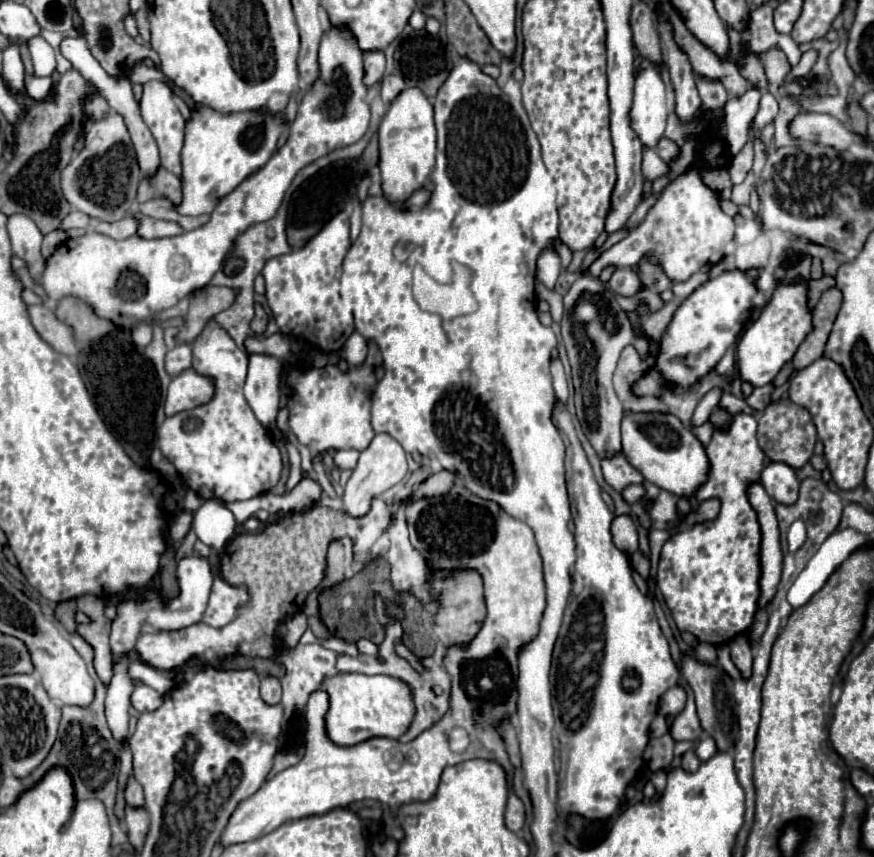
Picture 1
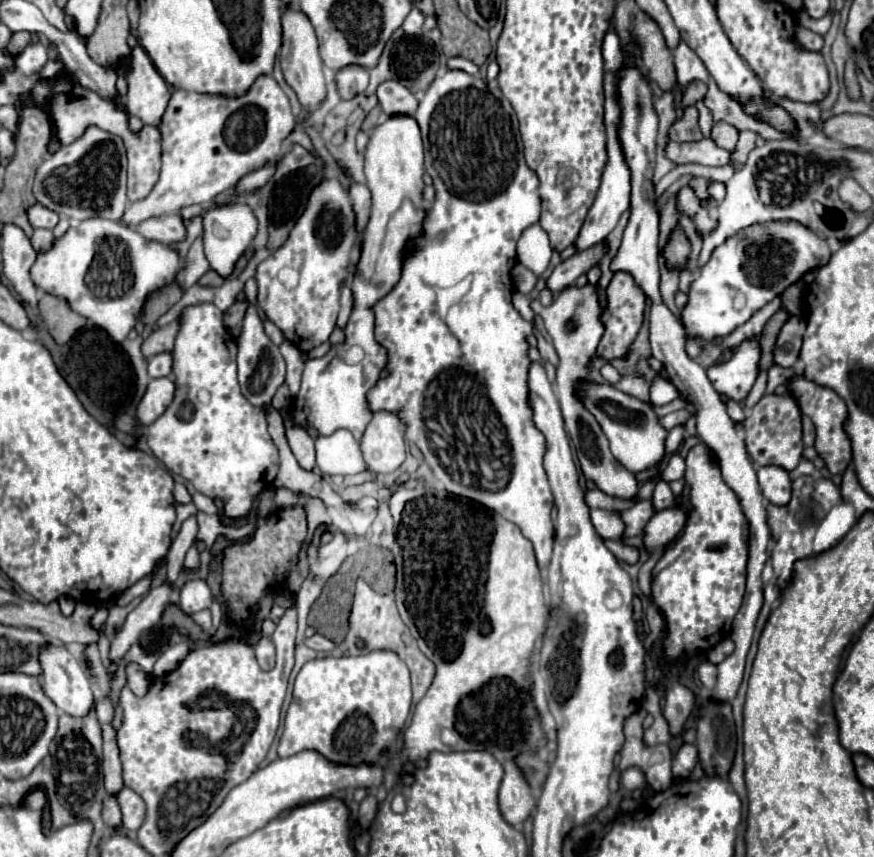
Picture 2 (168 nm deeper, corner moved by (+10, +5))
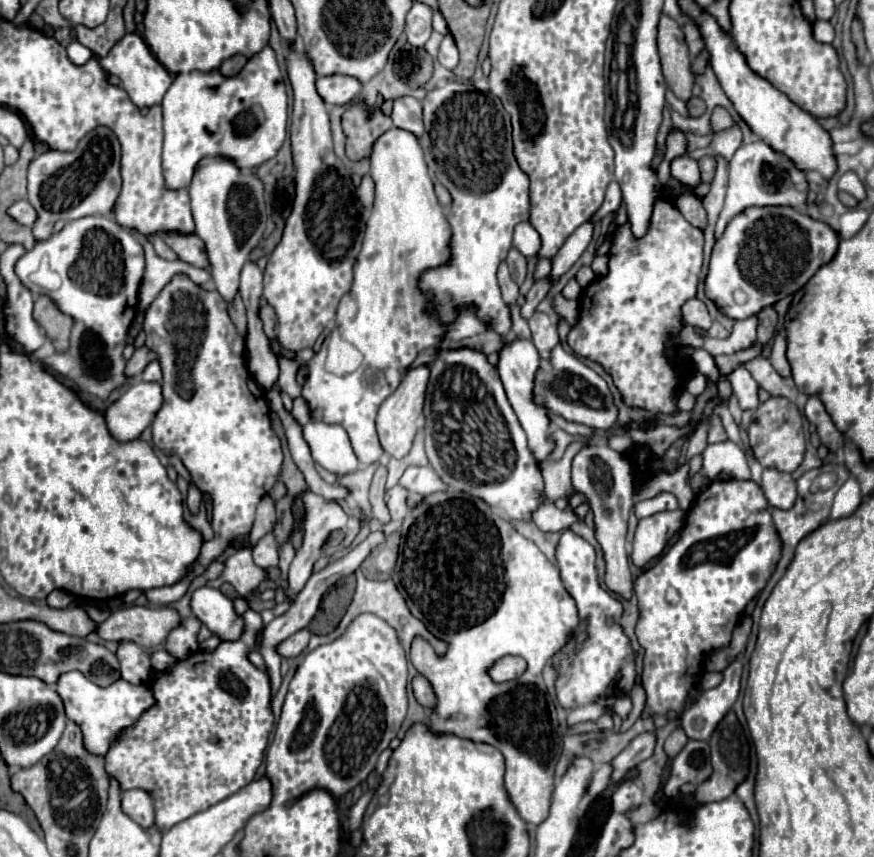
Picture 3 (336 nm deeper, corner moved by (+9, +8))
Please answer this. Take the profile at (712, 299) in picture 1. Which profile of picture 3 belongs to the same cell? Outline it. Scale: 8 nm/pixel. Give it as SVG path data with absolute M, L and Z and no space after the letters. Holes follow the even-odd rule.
M748 207L716 241L706 295L732 319L748 319L764 307L796 293L838 249L838 233L792 207ZM790 235L790 243L788 243Z

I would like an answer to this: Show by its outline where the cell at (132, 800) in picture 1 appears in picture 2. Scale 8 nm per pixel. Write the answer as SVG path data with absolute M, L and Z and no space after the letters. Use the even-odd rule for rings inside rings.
M123 788L117 794L117 800L119 800L121 812L123 812L123 828L125 830L137 830L145 820L145 802L143 802L143 798L137 792L133 792L129 788Z

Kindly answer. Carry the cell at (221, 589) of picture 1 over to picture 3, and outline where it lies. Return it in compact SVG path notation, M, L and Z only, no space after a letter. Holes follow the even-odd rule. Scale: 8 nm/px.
M196 617L184 619L180 627L170 631L164 649L170 655L174 655L174 659L178 659L178 661L190 657L194 651L198 651L198 641L196 641L198 629L200 629L200 621Z

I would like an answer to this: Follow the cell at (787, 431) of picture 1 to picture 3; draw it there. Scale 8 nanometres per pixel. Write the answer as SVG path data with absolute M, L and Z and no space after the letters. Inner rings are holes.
M770 397L766 403L760 403L760 407L752 415L748 437L754 457L760 461L762 467L792 473L800 467L804 459L806 439L802 431L802 415L798 407L784 397Z

